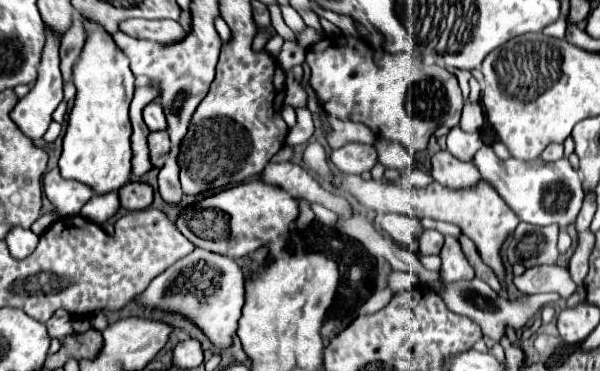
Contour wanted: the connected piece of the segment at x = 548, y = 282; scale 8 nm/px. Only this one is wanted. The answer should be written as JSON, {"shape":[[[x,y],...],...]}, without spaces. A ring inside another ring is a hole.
{"shape":[[[542,264],[526,270],[522,276],[514,276],[514,286],[522,294],[540,294],[540,292],[556,292],[564,300],[576,290],[570,272],[566,268]]]}

